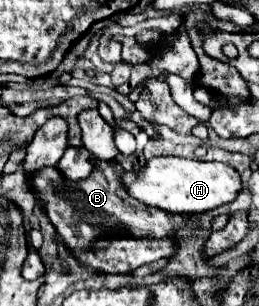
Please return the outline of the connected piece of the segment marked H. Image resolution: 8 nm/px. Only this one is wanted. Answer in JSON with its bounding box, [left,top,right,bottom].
[126,157,240,213]

